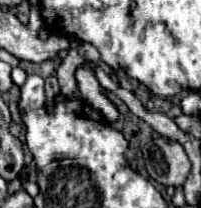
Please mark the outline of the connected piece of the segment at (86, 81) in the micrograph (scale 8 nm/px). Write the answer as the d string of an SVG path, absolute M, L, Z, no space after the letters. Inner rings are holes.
M77 69L75 77L77 77L77 83L79 83L79 91L81 91L81 95L83 95L83 101L85 101L89 107L93 107L95 111L99 111L99 113L105 117L105 121L109 121L109 123L117 121L119 111L117 111L117 109L113 107L113 103L103 95L103 89L101 89L99 81L97 81L87 69Z

